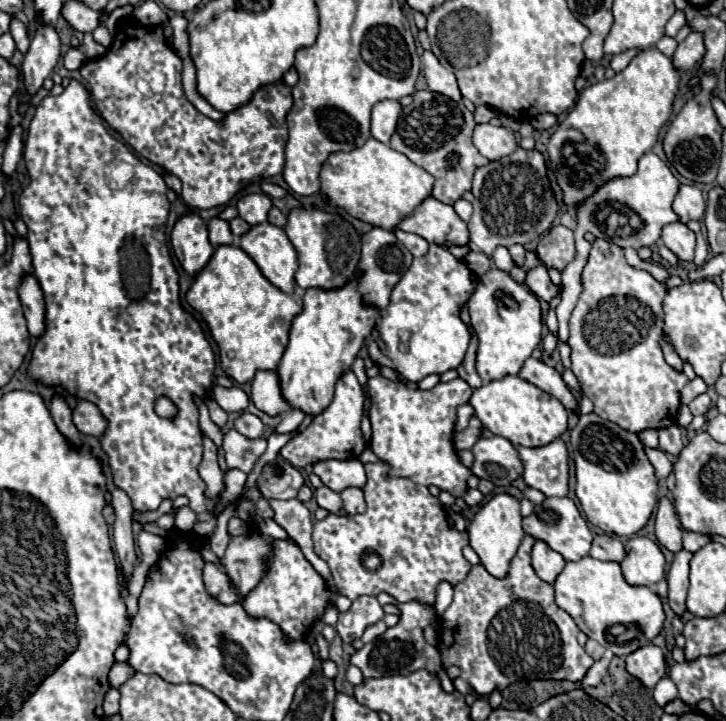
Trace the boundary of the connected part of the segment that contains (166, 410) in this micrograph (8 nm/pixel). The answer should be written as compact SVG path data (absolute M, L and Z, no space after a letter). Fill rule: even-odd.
M160 398L160 400L156 402L156 412L158 412L158 416L174 418L174 416L176 416L176 406L174 406L168 398Z

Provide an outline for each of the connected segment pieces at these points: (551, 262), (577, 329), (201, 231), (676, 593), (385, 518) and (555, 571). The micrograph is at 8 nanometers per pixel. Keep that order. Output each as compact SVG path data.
M564 226L550 228L550 232L540 238L536 246L536 256L548 270L554 268L562 272L568 266L568 262L572 262L576 256L572 230Z
M594 240L592 242L592 250L588 254L588 262L582 270L582 294L574 306L574 312L570 316L570 338L568 338L568 344L572 348L570 352L570 360L572 360L572 372L576 374L576 378L580 380L580 386L582 386L582 394L588 396L592 402L594 402L594 412L598 416L604 416L606 420L612 420L614 424L618 424L620 428L628 430L628 432L642 432L646 428L668 428L676 422L676 414L678 414L678 408L680 408L680 390L686 386L688 378L684 372L678 372L674 370L662 356L662 350L660 350L660 338L662 338L662 326L664 326L664 314L662 314L662 298L666 294L668 288L674 288L674 286L680 286L682 280L672 276L666 284L660 284L652 278L652 274L648 274L646 270L638 270L638 268L632 268L626 258L624 258L624 250L612 242L606 242L606 240Z
M196 212L178 218L172 228L170 242L182 268L192 276L204 268L214 252L214 246L208 240L208 226Z
M680 550L674 556L672 568L668 572L668 604L676 616L686 612L686 592L688 592L688 564L692 560L692 552Z
M382 460L374 464L364 464L366 468L366 486L364 496L366 496L366 512L364 514L328 514L324 520L314 522L312 530L312 540L314 540L314 552L328 562L336 592L354 600L362 594L368 596L378 596L380 592L390 594L396 598L396 602L404 604L410 600L416 600L424 606L434 606L436 600L436 588L440 582L450 582L456 586L462 582L472 564L464 558L462 546L468 544L468 532L458 532L448 524L448 512L440 504L436 496L428 492L426 486L416 484L410 478L394 478L388 474L390 466Z
M536 540L532 546L532 566L536 570L536 574L546 580L548 584L552 584L556 580L556 576L562 572L566 560L554 552L546 542Z

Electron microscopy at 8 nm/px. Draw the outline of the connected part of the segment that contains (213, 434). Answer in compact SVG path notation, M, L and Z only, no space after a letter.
M196 398L196 404L198 404L198 408L200 408L200 428L202 428L202 432L218 447L218 456L220 456L218 463L221 470L226 472L227 466L224 458L224 450L222 450L222 438L224 438L224 434L222 434L222 430L210 420L210 414L208 414L208 408L206 408L204 400Z

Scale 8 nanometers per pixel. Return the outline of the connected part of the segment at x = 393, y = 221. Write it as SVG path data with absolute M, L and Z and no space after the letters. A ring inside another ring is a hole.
M370 138L362 148L332 154L322 166L320 182L324 196L334 206L348 210L354 218L368 222L370 226L396 230L396 226L406 216L412 216L416 206L432 194L434 176L410 162L404 154L392 150L388 144Z

